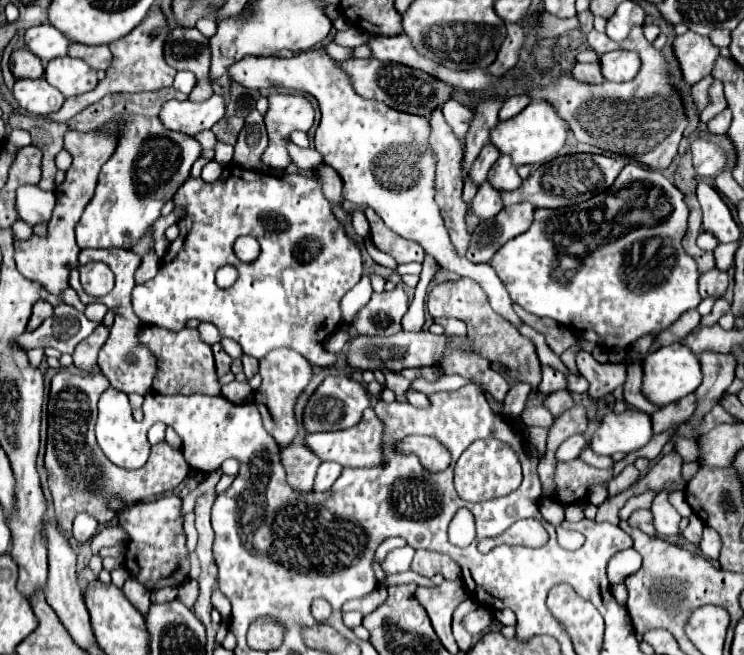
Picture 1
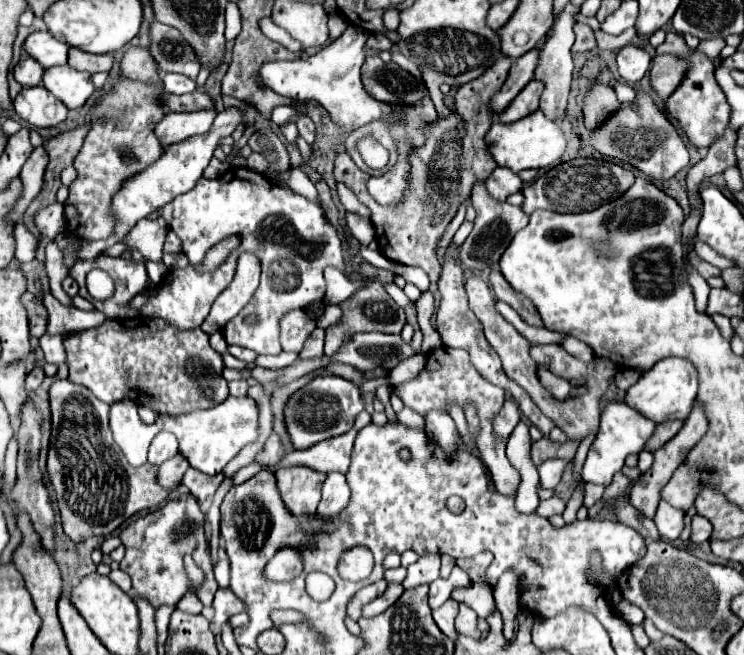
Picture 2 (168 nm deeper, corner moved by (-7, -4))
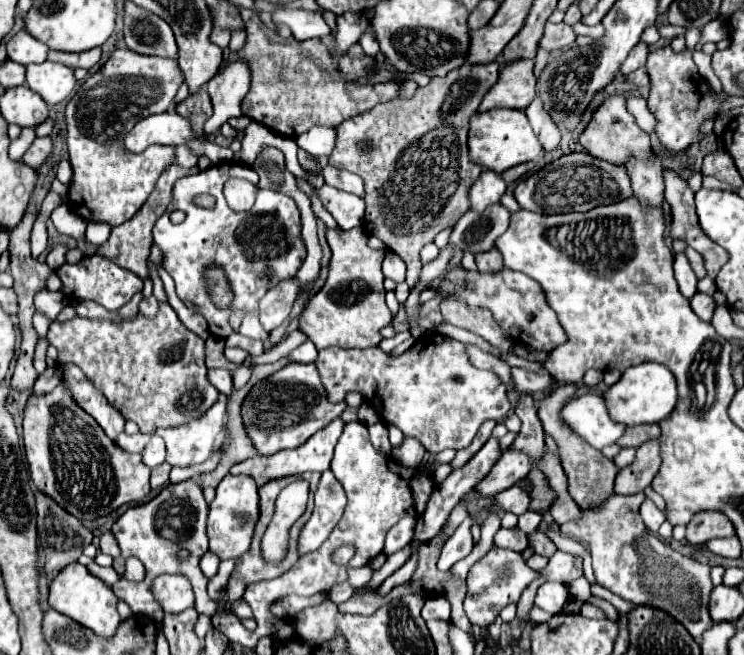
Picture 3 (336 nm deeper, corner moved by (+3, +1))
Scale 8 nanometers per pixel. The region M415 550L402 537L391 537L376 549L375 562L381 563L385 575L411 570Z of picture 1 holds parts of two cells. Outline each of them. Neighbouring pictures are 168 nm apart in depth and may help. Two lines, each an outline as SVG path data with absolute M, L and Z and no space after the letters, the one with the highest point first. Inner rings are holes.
M402 537L387 538L387 540L385 540L384 543L382 543L382 545L376 549L375 562L381 563L389 551L398 549L404 546L407 546L407 543L406 543L406 540L404 540L404 538Z
M408 545L389 551L381 562L382 571L384 571L385 575L393 575L411 570L414 555L415 550Z

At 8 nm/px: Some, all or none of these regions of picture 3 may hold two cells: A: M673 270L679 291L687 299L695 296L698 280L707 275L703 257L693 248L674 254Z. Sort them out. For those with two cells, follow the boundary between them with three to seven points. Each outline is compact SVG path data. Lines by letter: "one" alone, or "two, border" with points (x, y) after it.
A: two, border (684, 252), (690, 266), (697, 280)

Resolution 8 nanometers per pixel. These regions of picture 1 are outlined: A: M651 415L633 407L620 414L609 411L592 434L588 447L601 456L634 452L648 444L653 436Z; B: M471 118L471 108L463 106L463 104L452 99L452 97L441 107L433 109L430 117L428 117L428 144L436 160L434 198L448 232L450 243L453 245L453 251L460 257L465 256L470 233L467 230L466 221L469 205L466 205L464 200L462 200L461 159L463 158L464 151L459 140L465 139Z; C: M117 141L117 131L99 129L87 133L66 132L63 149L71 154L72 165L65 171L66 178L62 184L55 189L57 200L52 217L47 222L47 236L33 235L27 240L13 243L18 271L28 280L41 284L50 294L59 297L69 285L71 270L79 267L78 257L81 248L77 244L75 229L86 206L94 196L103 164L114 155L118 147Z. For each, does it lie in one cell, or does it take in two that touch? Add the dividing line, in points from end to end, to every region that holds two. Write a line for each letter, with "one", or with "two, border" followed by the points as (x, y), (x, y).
A: one
B: two, border (441, 107), (440, 109), (446, 123), (459, 139)
C: one

